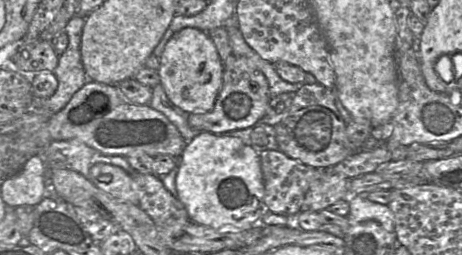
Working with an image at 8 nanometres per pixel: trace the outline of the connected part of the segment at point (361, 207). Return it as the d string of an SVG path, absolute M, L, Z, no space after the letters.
M368 193L351 194L347 197L350 211L349 220L361 223L369 220L378 222L386 231L395 232L394 214L387 205L370 201Z

